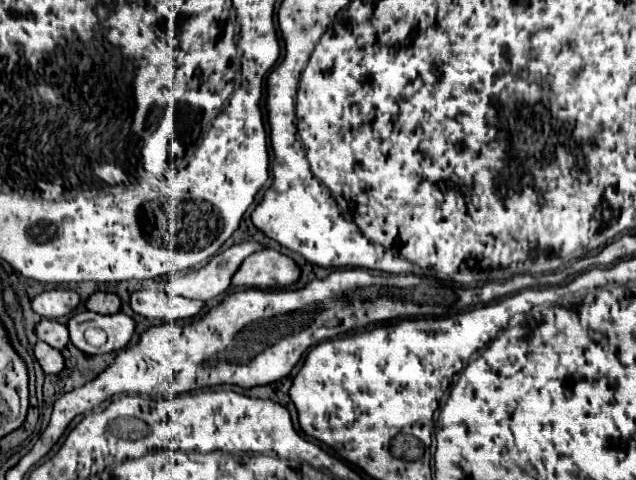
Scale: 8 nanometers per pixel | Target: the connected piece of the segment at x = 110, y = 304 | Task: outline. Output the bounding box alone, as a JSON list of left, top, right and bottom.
[86,292,120,314]

